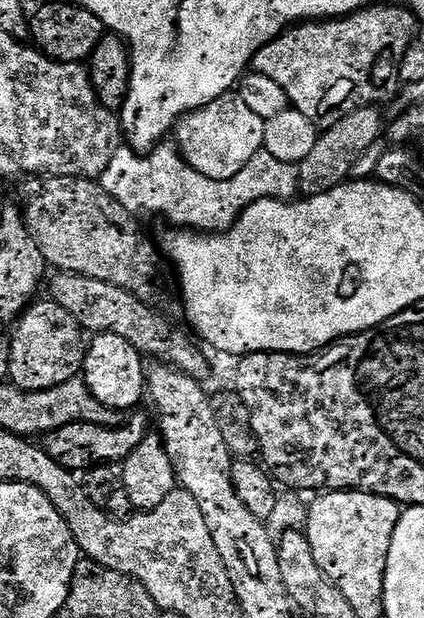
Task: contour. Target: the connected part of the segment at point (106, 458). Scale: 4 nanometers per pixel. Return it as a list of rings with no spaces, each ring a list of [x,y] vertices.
[[[133,411],[119,428],[94,426],[90,422],[74,422],[43,437],[42,446],[58,466],[68,469],[73,474],[83,474],[90,468],[101,466],[120,466],[130,454],[133,454],[145,435],[150,432],[148,420],[140,413]]]

